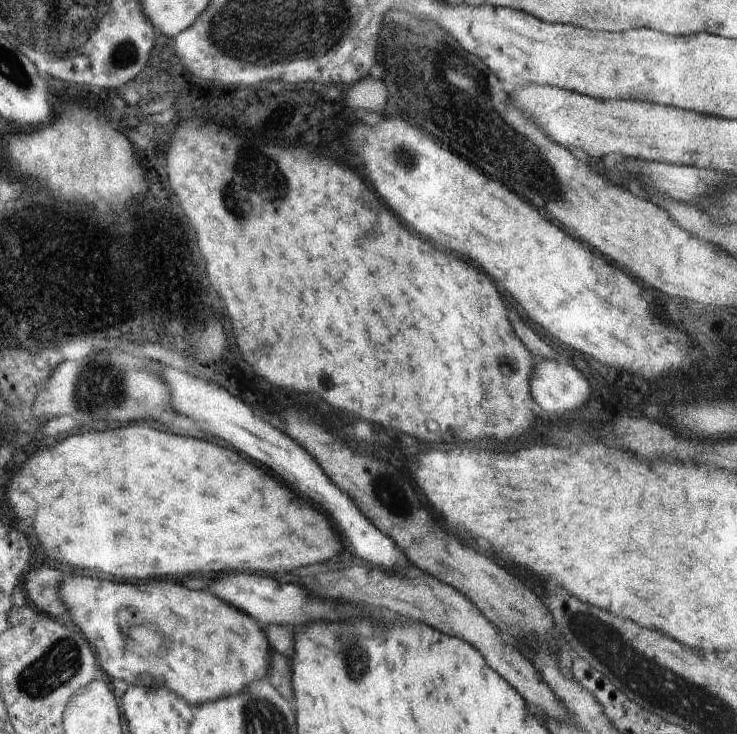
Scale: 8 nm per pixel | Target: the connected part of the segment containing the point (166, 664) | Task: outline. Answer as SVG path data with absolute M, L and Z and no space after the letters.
M48 566L31 570L24 583L28 603L37 606L43 613L50 614L55 620L67 618L76 624L89 640L97 660L100 660L101 671L104 668L110 676L124 678L128 685L148 682L146 676L142 678L142 682L136 680L135 683L134 668L136 662L148 662L150 652L154 662L154 666L150 664L148 668L150 680L154 678L159 687L175 692L192 707L224 696L232 696L236 692L241 693L251 682L266 678L269 672L270 644L260 624L243 610L214 596L207 589L186 590L166 580L152 580L146 584L102 582L90 576L62 574Z

